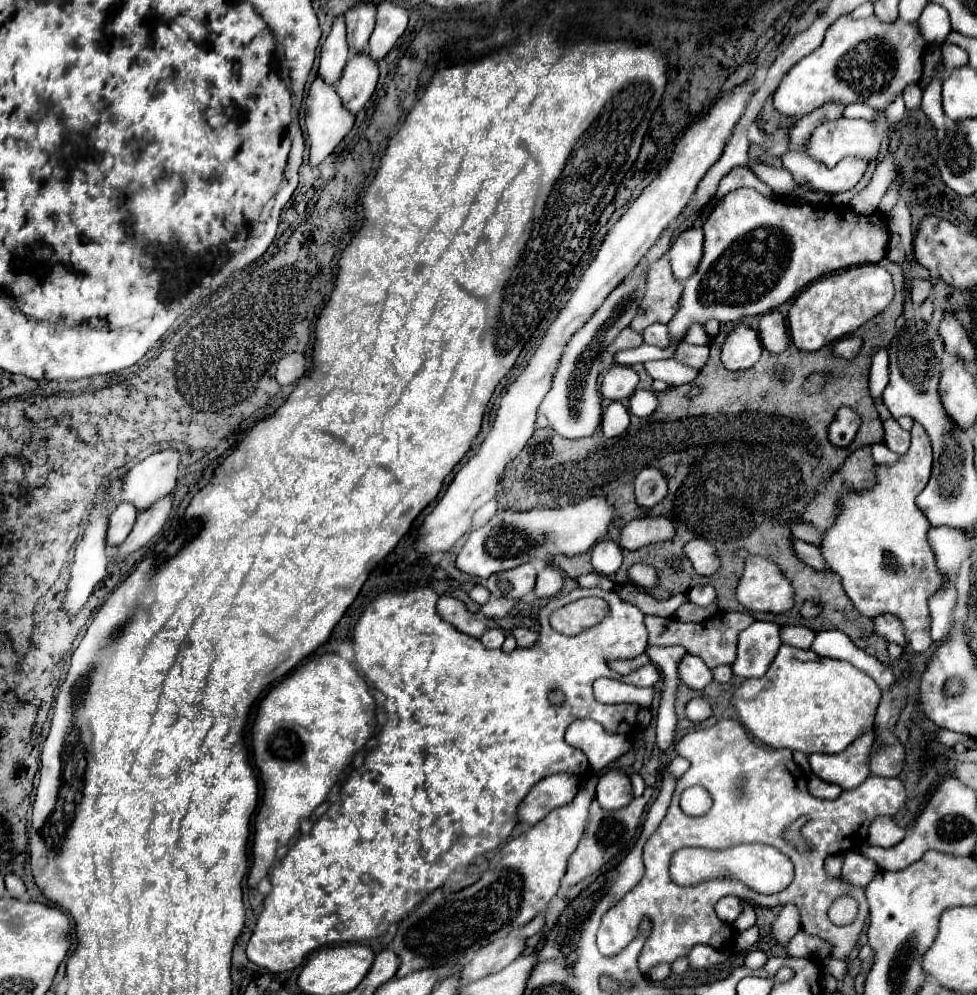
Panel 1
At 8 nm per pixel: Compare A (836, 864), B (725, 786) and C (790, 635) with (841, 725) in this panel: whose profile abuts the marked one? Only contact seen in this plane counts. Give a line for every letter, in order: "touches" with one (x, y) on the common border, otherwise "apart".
A: apart
B: touches (760, 740)
C: touches (797, 647)

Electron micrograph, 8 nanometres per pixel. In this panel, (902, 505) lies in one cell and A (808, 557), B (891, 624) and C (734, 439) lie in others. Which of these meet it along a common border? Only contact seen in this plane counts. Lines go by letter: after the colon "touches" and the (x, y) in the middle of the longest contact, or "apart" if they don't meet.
A: touches (823, 558)
B: touches (900, 621)
C: touches (849, 596)

